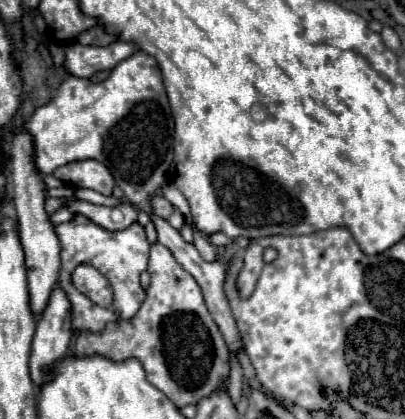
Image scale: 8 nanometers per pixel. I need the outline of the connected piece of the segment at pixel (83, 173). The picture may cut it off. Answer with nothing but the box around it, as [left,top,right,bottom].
[52,159,114,195]

